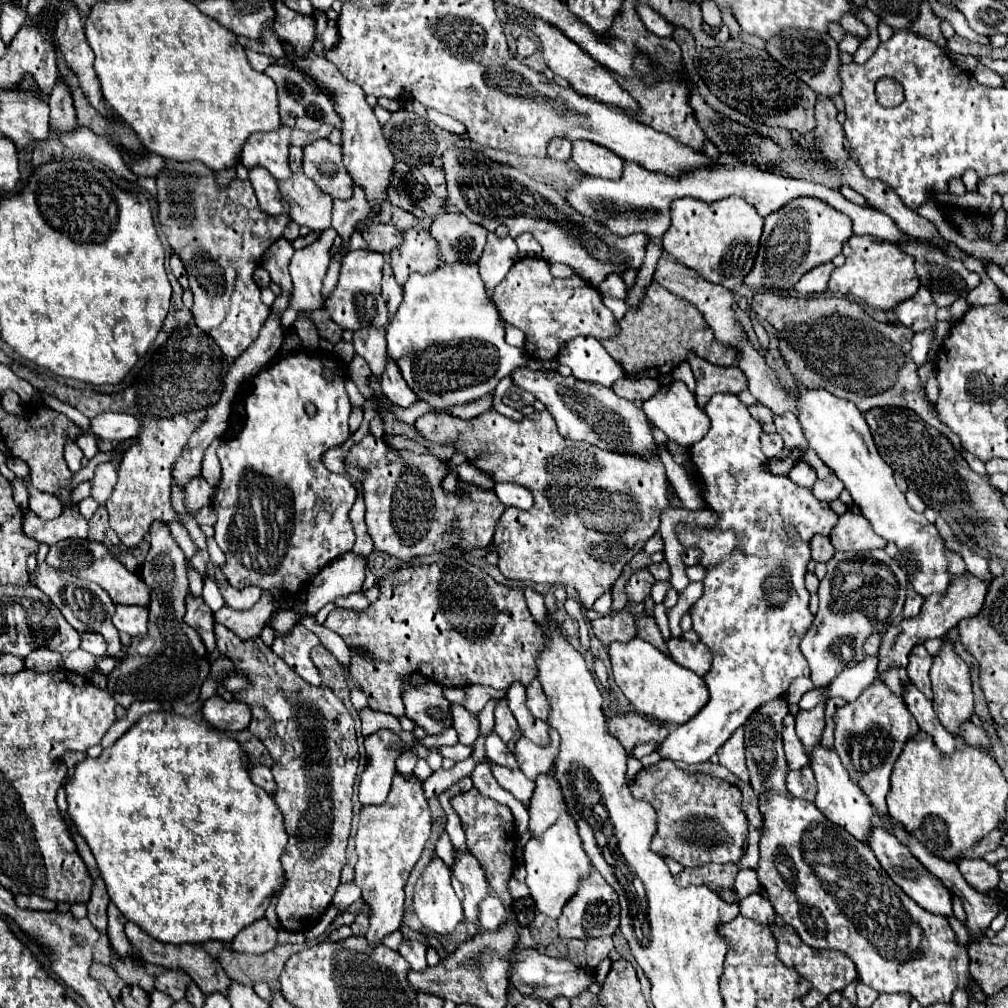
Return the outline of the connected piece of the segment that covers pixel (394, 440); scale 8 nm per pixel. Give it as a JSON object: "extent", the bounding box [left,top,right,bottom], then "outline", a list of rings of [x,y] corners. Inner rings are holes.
{"extent":[383,433,427,454],"outline":[[[384,433],[383,438],[386,441],[389,441],[398,450],[407,449],[417,454],[424,454],[427,451],[425,446],[418,444],[415,441],[406,438],[405,436],[393,436]]]}

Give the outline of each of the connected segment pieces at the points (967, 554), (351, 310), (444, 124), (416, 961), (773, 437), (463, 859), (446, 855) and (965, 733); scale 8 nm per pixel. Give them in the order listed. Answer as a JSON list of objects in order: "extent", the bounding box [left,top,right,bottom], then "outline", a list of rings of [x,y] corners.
[{"extent":[962,546,994,582],"outline":[[[962,546],[962,558],[964,558],[966,568],[968,568],[970,574],[974,574],[974,576],[978,576],[980,580],[986,580],[986,582],[990,582],[990,580],[994,578],[994,574],[988,570],[986,558],[978,556],[978,554],[972,552],[968,546]]]},{"extent":[324,250,390,332],"outline":[[[354,250],[342,258],[338,284],[336,284],[334,292],[326,298],[326,304],[324,304],[330,318],[342,330],[356,332],[358,328],[364,328],[366,324],[374,324],[374,328],[382,328],[382,330],[388,328],[390,316],[388,316],[386,302],[380,296],[382,264],[384,264],[384,254],[378,254],[372,250]]]},{"extent":[428,110,466,136],"outline":[[[428,110],[428,120],[432,120],[436,126],[440,126],[440,128],[452,132],[452,134],[460,134],[460,136],[466,134],[464,124],[460,124],[458,120],[454,120],[454,118],[446,116],[446,114],[440,114],[440,112],[434,112],[434,110]]]},{"extent":[400,942,426,970],"outline":[[[402,942],[400,946],[400,956],[410,964],[412,970],[426,970],[426,946],[420,942]]]},{"extent":[760,432,782,460],"outline":[[[762,432],[762,436],[760,436],[760,440],[762,440],[762,452],[764,452],[764,456],[768,458],[768,460],[772,460],[774,456],[778,456],[778,452],[782,450],[782,438],[778,436],[778,434],[766,434],[766,432]]]},{"extent":[452,854,490,928],"outline":[[[456,854],[456,864],[454,864],[452,874],[464,888],[462,906],[464,906],[466,922],[472,922],[480,928],[478,904],[490,894],[490,886],[486,884],[486,876],[484,876],[478,860],[472,854]]]},{"extent":[435,832,455,869],"outline":[[[444,832],[444,834],[442,834],[442,836],[438,839],[435,846],[435,852],[437,856],[440,857],[444,863],[450,867],[450,869],[452,869],[455,862],[455,857],[453,854],[454,850],[446,832]]]},{"extent":[962,722,991,749],"outline":[[[972,722],[962,724],[962,738],[964,738],[964,741],[970,746],[982,749],[991,748],[990,740],[984,734],[986,734],[985,731],[975,726]]]}]

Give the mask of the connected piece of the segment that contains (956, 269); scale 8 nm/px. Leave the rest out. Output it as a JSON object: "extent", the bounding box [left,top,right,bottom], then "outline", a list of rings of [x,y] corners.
{"extent":[900,244,980,306],"outline":[[[908,244],[900,246],[916,260],[916,272],[922,282],[934,296],[934,302],[942,306],[950,306],[952,300],[966,296],[968,290],[980,284],[980,276],[964,268],[962,262],[950,260],[940,250],[924,246],[924,244]]]}

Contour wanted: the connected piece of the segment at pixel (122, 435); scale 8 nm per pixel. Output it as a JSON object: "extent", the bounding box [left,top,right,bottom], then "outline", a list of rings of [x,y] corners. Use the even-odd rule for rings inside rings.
{"extent":[90,412,140,442],"outline":[[[106,412],[106,414],[92,418],[90,426],[102,440],[118,440],[118,442],[136,438],[136,434],[140,432],[140,422],[130,414]]]}

